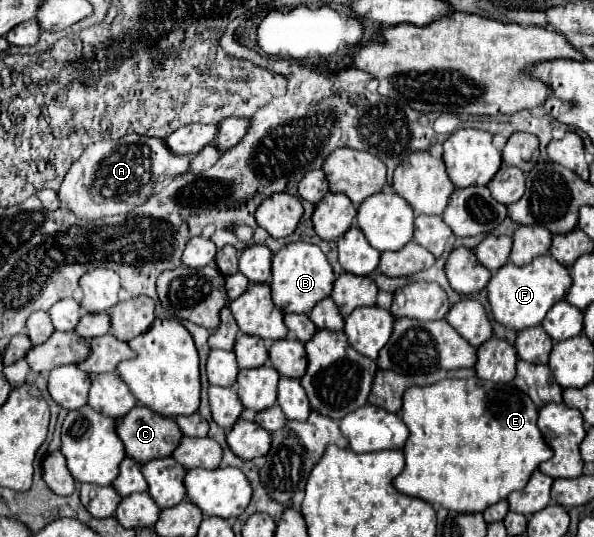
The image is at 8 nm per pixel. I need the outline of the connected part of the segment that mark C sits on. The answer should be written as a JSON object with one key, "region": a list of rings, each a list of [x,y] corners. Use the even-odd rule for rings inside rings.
{"region":[[[135,405],[127,415],[119,417],[115,425],[127,457],[141,465],[157,457],[169,457],[179,445],[177,437],[181,439],[175,419],[157,415],[141,405]]]}

